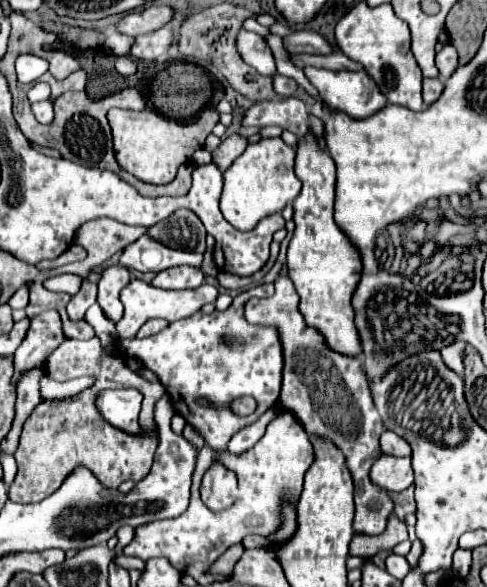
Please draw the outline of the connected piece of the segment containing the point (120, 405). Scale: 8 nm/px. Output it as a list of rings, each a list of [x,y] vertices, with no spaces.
[[[100,390],[96,396],[96,406],[102,418],[112,426],[138,434],[138,412],[140,412],[142,394],[138,390]]]

